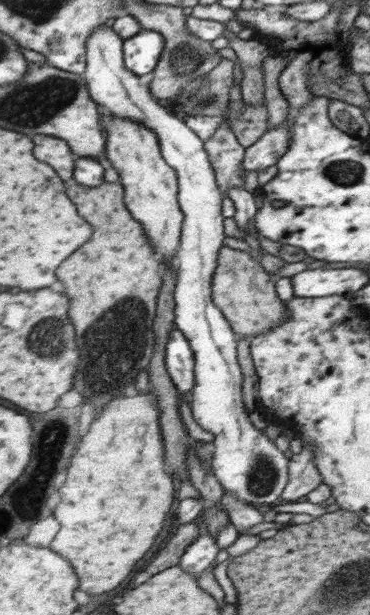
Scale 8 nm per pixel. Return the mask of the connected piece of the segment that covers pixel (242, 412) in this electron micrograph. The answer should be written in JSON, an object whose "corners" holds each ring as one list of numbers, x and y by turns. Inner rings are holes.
{"corners":[[101,24,86,41,86,70,83,80,88,85,90,96,99,107,107,109,109,113,122,118,129,118,135,122,141,122,158,137,160,150,165,161,175,169,178,177,178,203,184,214,181,229,181,245,176,251,175,263,177,267,176,286,174,289,175,311,174,324,182,333,194,353,195,385,190,393,190,406,193,419,201,425,205,431,213,433,214,454,212,457,212,470,219,484,231,495,246,501,249,504,273,505,275,499,279,499,282,491,289,482,288,459,276,446,276,442,269,439,262,430,256,429,249,420,249,413,244,407,242,396,242,381,244,380,242,369,237,357,237,336,231,330,230,323,223,317,223,312,213,303,212,282,215,268,217,268,217,255,224,246,224,217,222,215,222,201,225,195,219,189,216,175,211,167,208,153,204,148,204,141,184,122,178,112,169,114,169,104,152,100,150,88,139,84,139,76,129,71,124,64,123,53,124,40,112,30]]}

